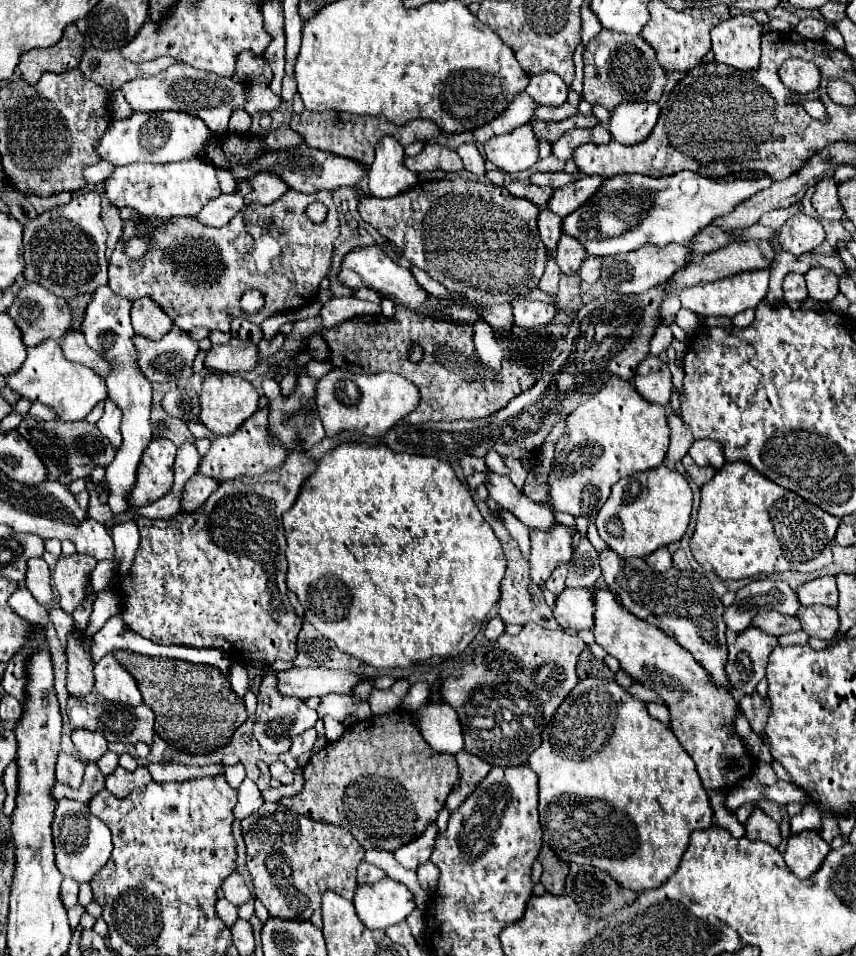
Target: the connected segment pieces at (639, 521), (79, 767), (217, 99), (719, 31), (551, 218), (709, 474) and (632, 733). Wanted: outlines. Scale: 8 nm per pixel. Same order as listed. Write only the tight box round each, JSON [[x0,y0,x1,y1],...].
[[596,465,692,557],[56,753,86,787],[122,63,248,133],[712,15,762,71],[538,209,562,253],[684,457,716,487],[528,679,714,891]]

